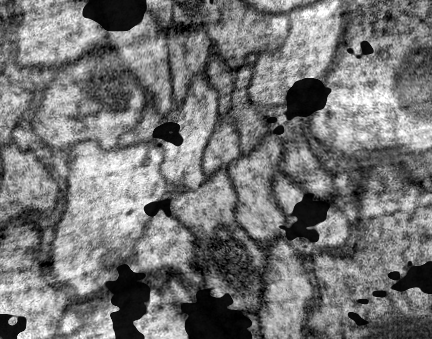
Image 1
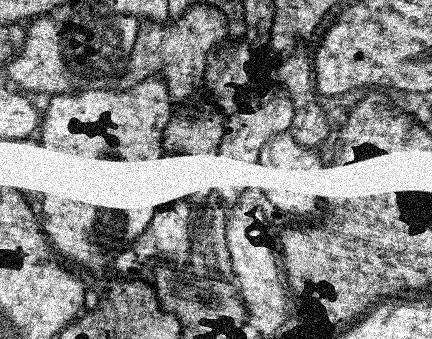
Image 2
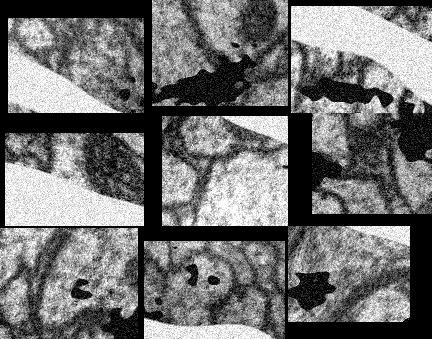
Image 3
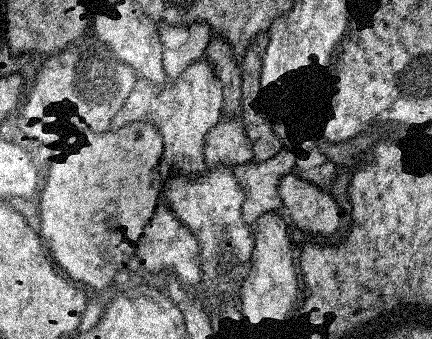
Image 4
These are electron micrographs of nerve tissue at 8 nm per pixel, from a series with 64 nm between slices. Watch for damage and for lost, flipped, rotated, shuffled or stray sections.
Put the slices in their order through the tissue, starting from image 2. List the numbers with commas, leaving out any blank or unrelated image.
2, 3, 4, 1

